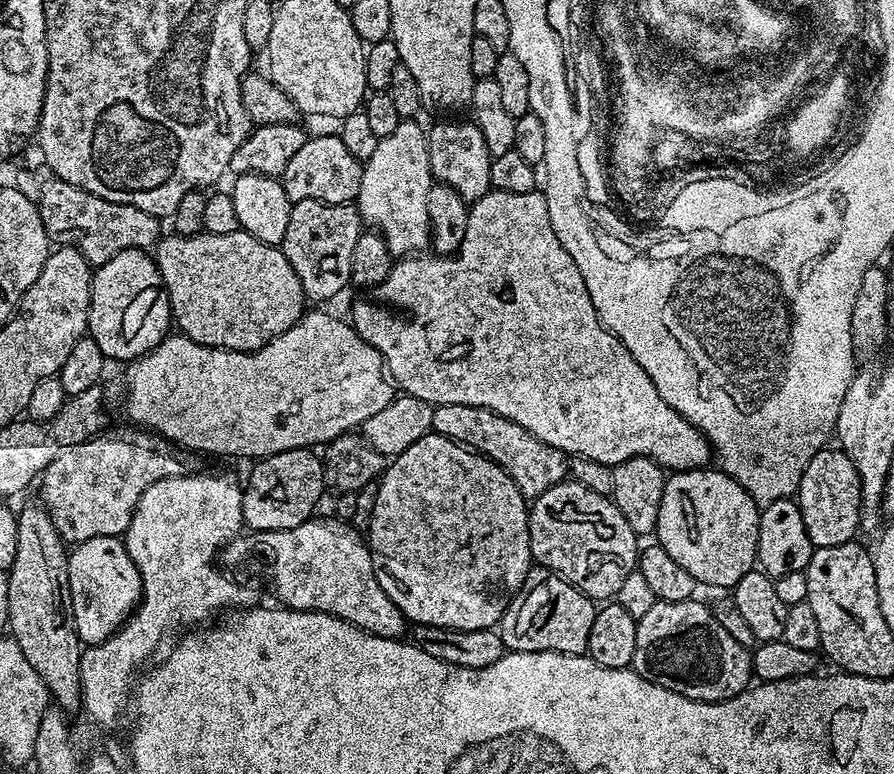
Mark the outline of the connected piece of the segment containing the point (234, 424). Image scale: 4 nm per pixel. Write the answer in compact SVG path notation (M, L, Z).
M312 310L305 311L304 317L300 319L297 324L290 326L290 330L286 330L280 336L272 337L272 340L266 345L262 346L257 352L235 352L229 348L211 348L210 346L202 346L198 342L194 342L189 336L183 334L169 334L164 337L164 341L156 348L152 348L145 356L139 356L137 360L131 361L127 365L128 368L124 372L124 412L132 419L133 425L139 426L145 430L151 430L157 436L164 436L166 439L172 441L173 444L179 446L181 449L187 450L189 448L192 452L205 452L208 456L249 456L249 461L255 462L263 460L265 456L273 456L274 454L282 454L286 450L294 450L295 448L308 448L309 446L316 446L312 444L320 444L320 446L327 445L329 440L338 438L339 436L351 433L353 430L359 429L366 422L366 418L370 418L373 414L378 414L378 410L382 410L385 406L390 406L390 402L394 398L394 384L390 379L385 366L384 358L378 350L374 350L374 346L370 346L352 329L351 323L347 319L339 320L336 316L331 316L328 312L312 312Z

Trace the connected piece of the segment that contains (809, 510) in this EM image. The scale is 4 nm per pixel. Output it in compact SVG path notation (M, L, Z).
M836 446L816 452L800 479L798 503L813 549L849 543L860 532L860 478L851 458Z

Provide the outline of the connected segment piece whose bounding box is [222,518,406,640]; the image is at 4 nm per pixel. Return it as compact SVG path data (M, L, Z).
M313 518L290 530L241 534L222 549L223 563L236 568L246 563L256 548L264 548L264 572L283 607L325 612L382 638L398 640L405 635L406 617L382 590L367 539L351 523Z

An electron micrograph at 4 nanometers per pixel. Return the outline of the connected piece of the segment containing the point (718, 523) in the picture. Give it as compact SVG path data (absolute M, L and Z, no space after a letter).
M712 466L689 468L665 479L654 536L701 585L731 590L757 563L760 514L752 495L732 476Z

